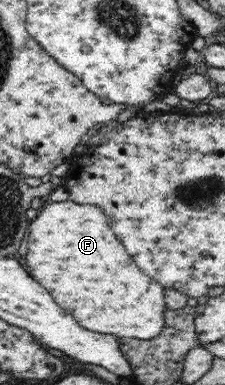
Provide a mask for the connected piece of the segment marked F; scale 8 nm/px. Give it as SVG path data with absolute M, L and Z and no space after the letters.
M71 201L45 204L38 216L29 223L26 235L29 253L27 265L33 267L33 279L41 283L55 301L69 309L81 327L97 333L117 335L120 339L150 340L157 337L165 327L166 303L164 288L152 277L141 273L129 254L125 253L115 232L109 226L107 215L99 208Z

